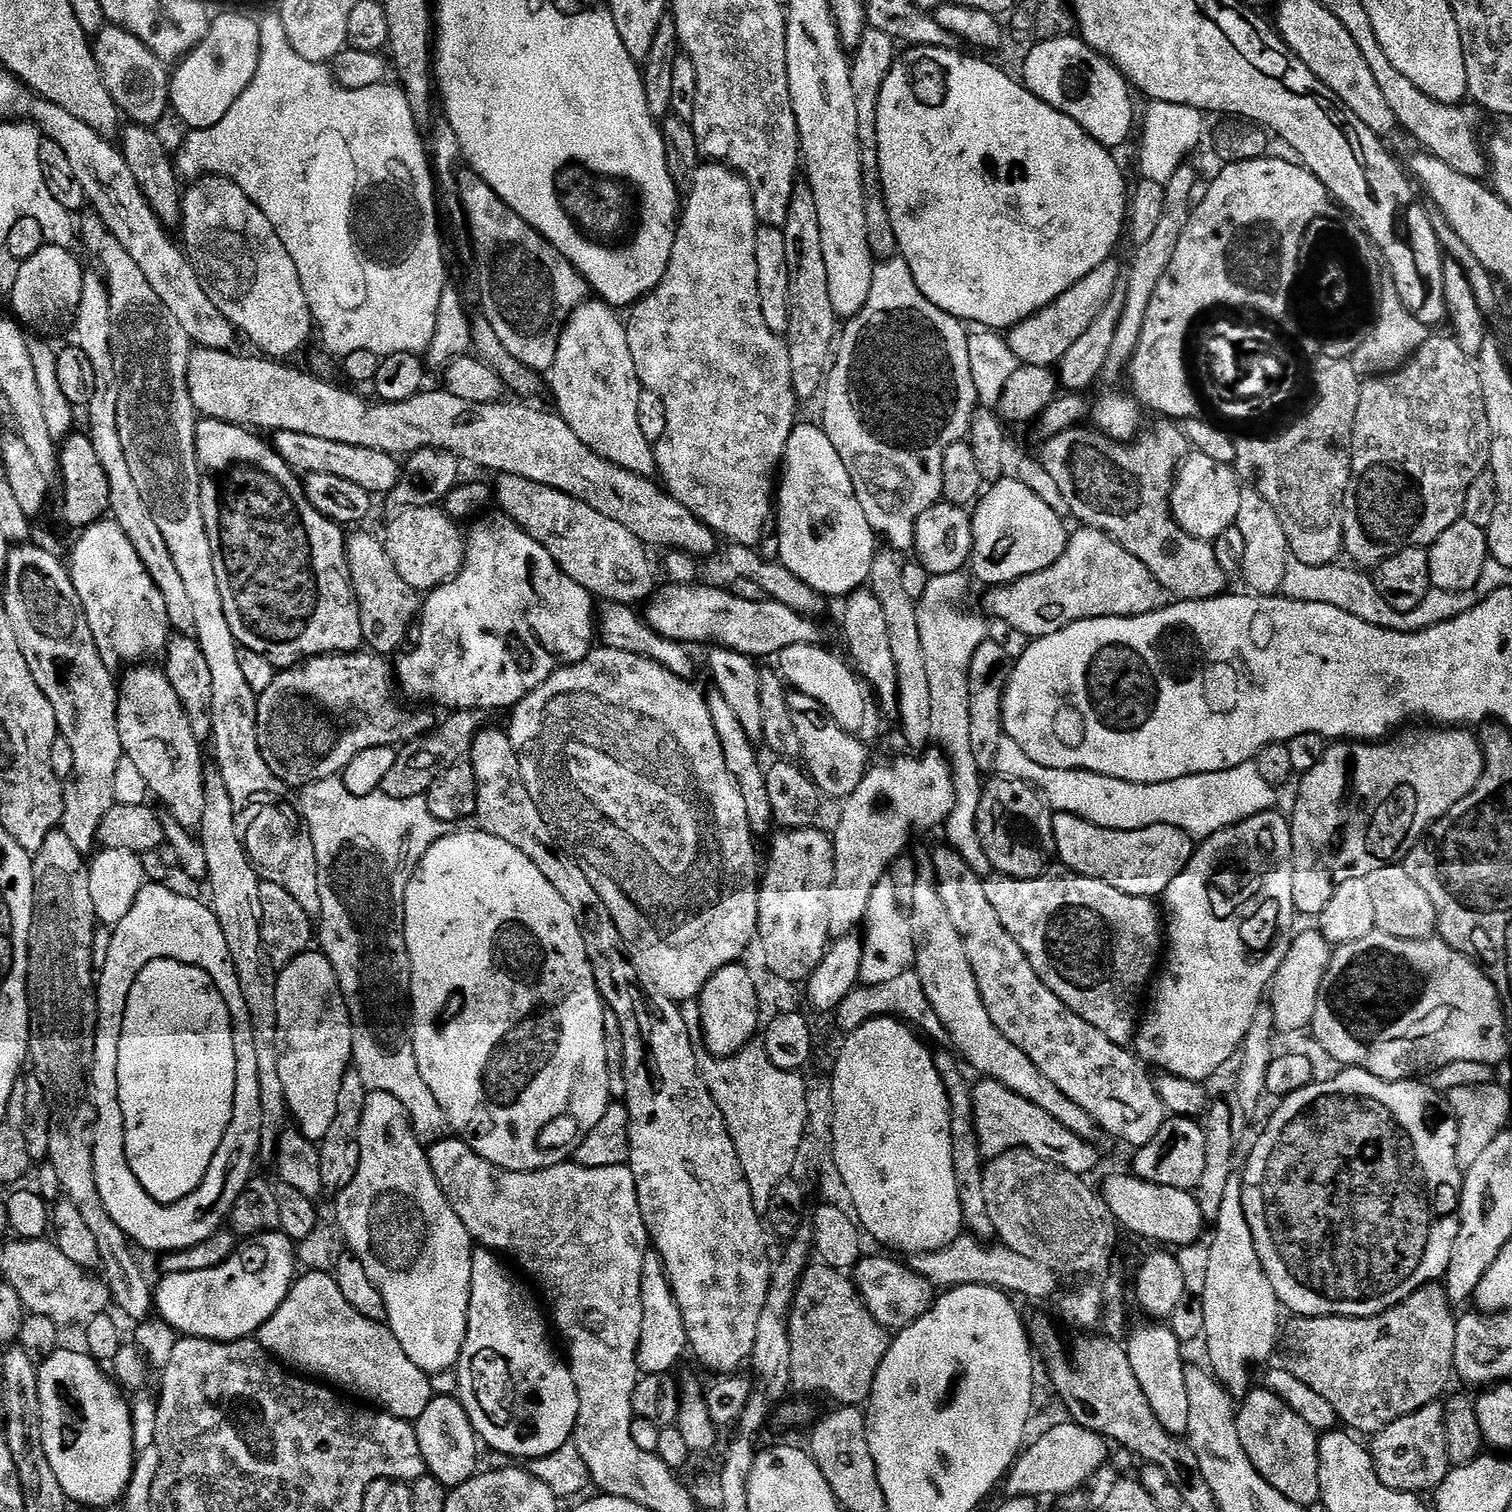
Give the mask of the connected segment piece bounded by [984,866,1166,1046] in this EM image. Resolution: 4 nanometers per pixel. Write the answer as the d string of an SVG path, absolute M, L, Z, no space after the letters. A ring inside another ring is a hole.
M1063 866L1057 867L1057 869L1057 872L1052 872L1053 870L1045 871L1044 875L1035 876L1032 880L1019 880L1013 876L1002 876L999 874L989 875L984 880L986 899L990 901L990 906L994 906L994 910L998 914L998 922L1002 922L1002 926L1006 926L1006 934L1010 934L1010 938L1014 938L1014 942L1018 942L1018 946L1022 946L1022 954L1026 954L1026 958L1030 962L1034 974L1038 974L1038 978L1042 978L1044 985L1071 1012L1078 1014L1078 1018L1090 1022L1090 1026L1094 1026L1094 1030L1102 1030L1102 1034L1106 1034L1106 1038L1110 1038L1110 1042L1121 1046L1131 1045L1136 1039L1136 1029L1138 1027L1138 1012L1136 1016L1136 1007L1139 1006L1140 999L1142 999L1141 1004L1145 999L1146 989L1149 987L1148 979L1151 976L1153 979L1154 973L1157 971L1158 965L1162 960L1162 949L1166 944L1166 936L1162 931L1161 909L1158 907L1155 899L1147 896L1122 894L1122 890L1114 890L1114 886L1110 886L1101 880L1080 876L1078 873L1072 872L1069 868Z

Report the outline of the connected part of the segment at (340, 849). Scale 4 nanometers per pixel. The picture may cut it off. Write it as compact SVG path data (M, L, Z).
M333 778L330 780L319 780L313 784L306 785L299 793L298 803L300 814L304 818L310 830L310 838L314 842L314 858L318 862L318 894L321 898L320 915L318 917L318 948L324 953L329 962L334 966L334 974L340 983L340 989L344 995L346 1006L350 1010L350 1022L352 1023L352 1064L355 1072L362 1078L364 1087L369 1092L381 1092L391 1094L402 1102L402 1106L408 1111L408 1117L412 1120L412 1129L424 1142L435 1142L441 1139L445 1131L446 1121L444 1111L438 1106L434 1094L422 1082L422 1074L418 1074L418 1062L414 1058L414 1046L409 1029L406 1027L406 993L410 988L412 970L409 967L408 951L406 950L406 938L404 937L404 895L410 878L416 873L416 867L420 865L420 859L438 842L447 836L449 825L443 824L441 820L435 820L428 809L428 802L424 796L410 798L409 800L395 800L383 794L375 796L355 796L346 790L343 779Z

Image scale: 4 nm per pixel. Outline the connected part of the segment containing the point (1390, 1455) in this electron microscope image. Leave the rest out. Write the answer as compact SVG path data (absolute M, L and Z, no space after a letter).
M1443 1403L1427 1404L1406 1418L1398 1418L1398 1422L1390 1422L1390 1426L1375 1433L1371 1440L1370 1451L1378 1478L1382 1486L1395 1492L1435 1493L1450 1471Z

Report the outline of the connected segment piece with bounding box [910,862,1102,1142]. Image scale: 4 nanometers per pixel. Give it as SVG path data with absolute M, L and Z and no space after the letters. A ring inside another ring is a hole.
M921 863L916 870L914 882L914 898L910 907L910 919L912 922L912 937L916 947L916 962L914 970L922 982L922 990L926 998L930 998L930 1006L934 1008L934 1014L942 1022L942 1026L948 1032L948 1040L957 1048L955 1051L962 1057L963 1063L981 1072L981 1077L998 1082L1006 1086L1014 1094L1026 1098L1026 1102L1034 1102L1038 1110L1046 1110L1054 1122L1062 1122L1066 1130L1070 1130L1083 1140L1096 1142L1102 1136L1102 1129L1098 1121L1090 1118L1082 1106L1076 1102L1070 1102L1018 1046L1014 1046L1007 1038L990 1022L990 1014L986 1014L986 1008L982 1002L982 996L978 990L978 984L974 978L974 972L970 970L970 964L966 958L964 943L960 935L954 930L954 924L950 922L950 914L946 906L942 906L942 894L938 894L936 885L936 873L932 870L931 863Z

